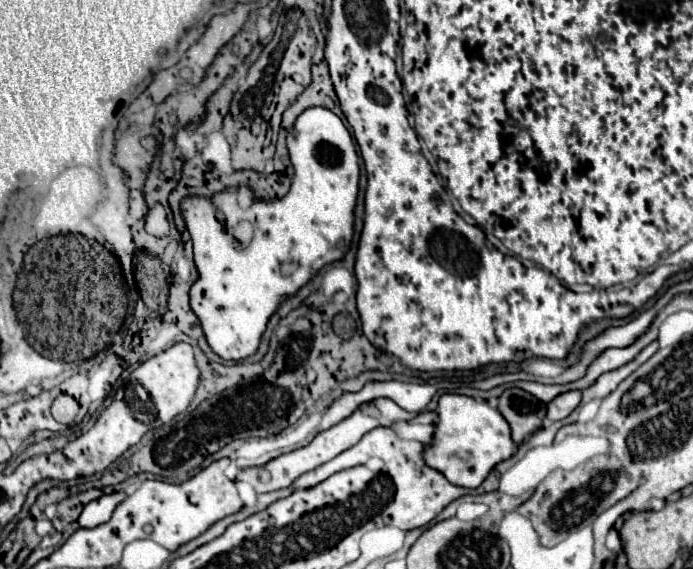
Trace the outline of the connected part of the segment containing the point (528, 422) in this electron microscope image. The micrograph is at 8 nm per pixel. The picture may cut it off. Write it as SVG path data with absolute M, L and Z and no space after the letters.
M506 388L498 398L498 410L510 424L516 444L522 444L528 434L536 432L546 418L546 404L520 388Z

